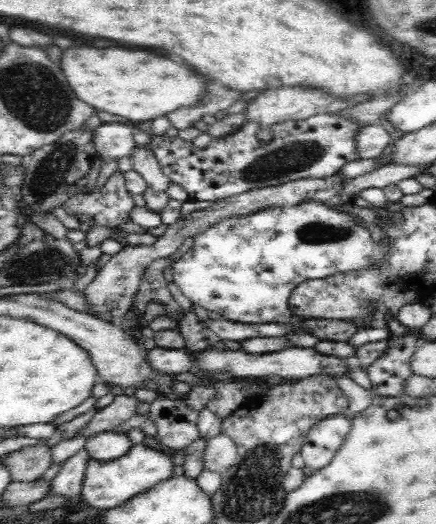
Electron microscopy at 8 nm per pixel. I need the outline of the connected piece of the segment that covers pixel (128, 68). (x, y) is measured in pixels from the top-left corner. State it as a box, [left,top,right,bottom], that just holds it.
[61,48,205,122]

